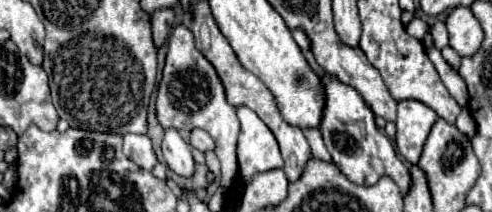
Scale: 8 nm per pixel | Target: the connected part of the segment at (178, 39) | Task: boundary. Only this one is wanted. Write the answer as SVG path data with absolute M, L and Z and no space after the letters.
M179 25L169 37L169 51L163 69L163 79L157 91L157 119L161 127L169 129L205 129L215 139L215 153L220 161L221 180L220 186L229 189L238 173L236 146L239 135L239 121L237 109L231 107L225 99L223 85L217 77L213 65L197 51L193 33Z

